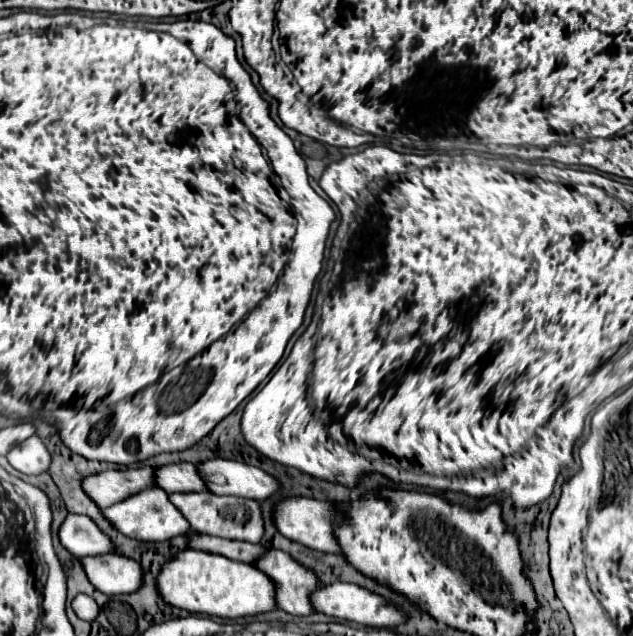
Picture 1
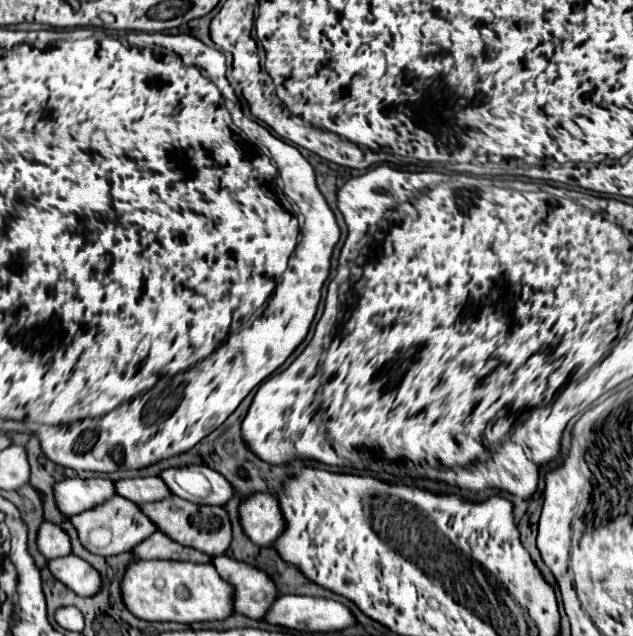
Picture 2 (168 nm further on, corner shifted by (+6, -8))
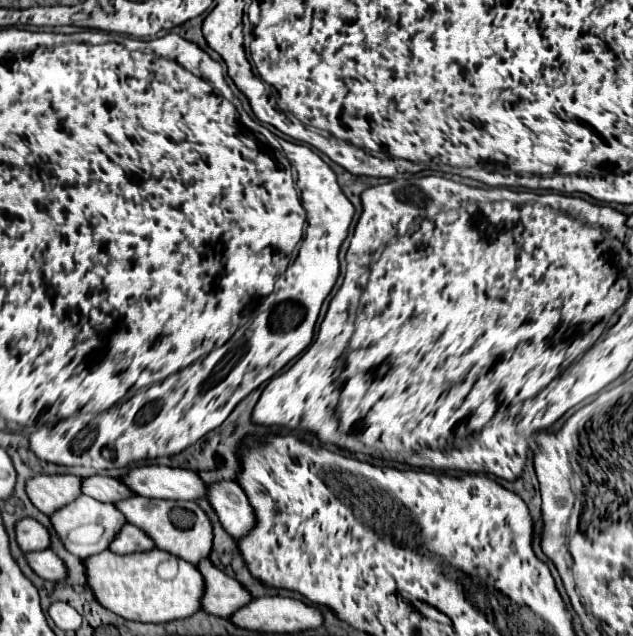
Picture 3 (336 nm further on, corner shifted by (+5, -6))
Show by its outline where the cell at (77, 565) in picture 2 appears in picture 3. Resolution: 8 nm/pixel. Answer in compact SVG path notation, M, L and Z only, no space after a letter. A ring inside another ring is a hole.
M53 550L29 552L27 554L27 562L45 580L59 582L59 580L67 578L67 566L65 566L65 562Z

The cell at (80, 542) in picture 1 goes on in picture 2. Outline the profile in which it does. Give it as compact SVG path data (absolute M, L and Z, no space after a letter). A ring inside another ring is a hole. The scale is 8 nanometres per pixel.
M44 522L40 524L40 532L36 538L38 550L44 558L60 558L60 556L68 556L70 554L70 538L68 534L58 528L52 522Z

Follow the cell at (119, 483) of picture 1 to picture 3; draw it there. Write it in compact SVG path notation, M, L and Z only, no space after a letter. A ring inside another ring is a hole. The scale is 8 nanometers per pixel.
M35 476L31 480L27 480L27 494L31 498L31 502L43 512L43 514L53 514L57 512L61 506L67 506L69 502L73 502L79 494L81 494L81 476Z

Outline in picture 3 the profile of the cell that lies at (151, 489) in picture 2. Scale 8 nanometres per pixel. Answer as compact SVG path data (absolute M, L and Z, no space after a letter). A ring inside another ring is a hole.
M91 476L83 480L83 494L89 494L91 498L97 498L101 502L119 502L131 498L133 490L129 490L129 486L123 484L119 478Z

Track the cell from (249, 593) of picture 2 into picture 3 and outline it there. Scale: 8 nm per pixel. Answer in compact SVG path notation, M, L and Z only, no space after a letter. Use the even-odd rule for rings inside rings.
M203 558L197 564L197 568L205 578L205 598L203 598L205 612L221 618L231 618L233 612L251 602L253 598L251 592L241 582L219 570L209 558Z

